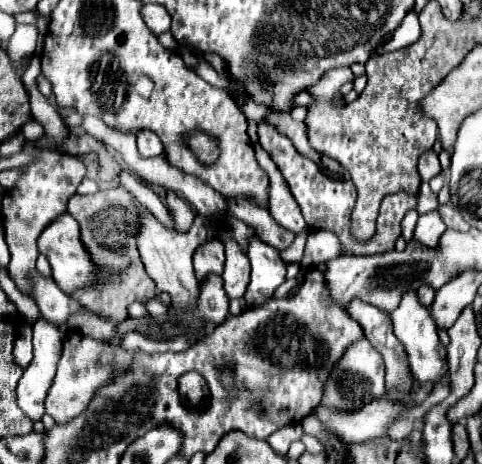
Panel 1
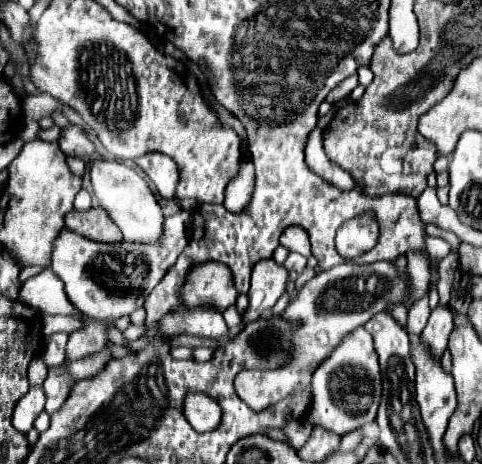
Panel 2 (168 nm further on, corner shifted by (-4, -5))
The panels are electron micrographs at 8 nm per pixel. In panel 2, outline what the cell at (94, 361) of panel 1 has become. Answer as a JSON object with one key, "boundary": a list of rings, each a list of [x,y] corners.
{"boundary":[[[67,361],[61,367],[51,367],[47,373],[47,379],[43,383],[45,387],[45,395],[47,395],[47,403],[45,403],[45,411],[49,415],[53,415],[67,399],[69,391],[73,389],[73,385],[77,383],[75,377],[67,375]]]}

